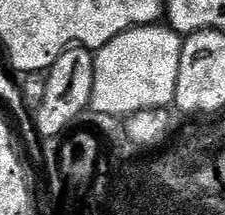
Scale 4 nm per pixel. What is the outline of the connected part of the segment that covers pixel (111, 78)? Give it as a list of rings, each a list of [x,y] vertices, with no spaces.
[[[163,23],[139,25],[114,37],[94,54],[90,108],[124,119],[133,112],[170,106],[177,91],[183,43],[184,38]]]

